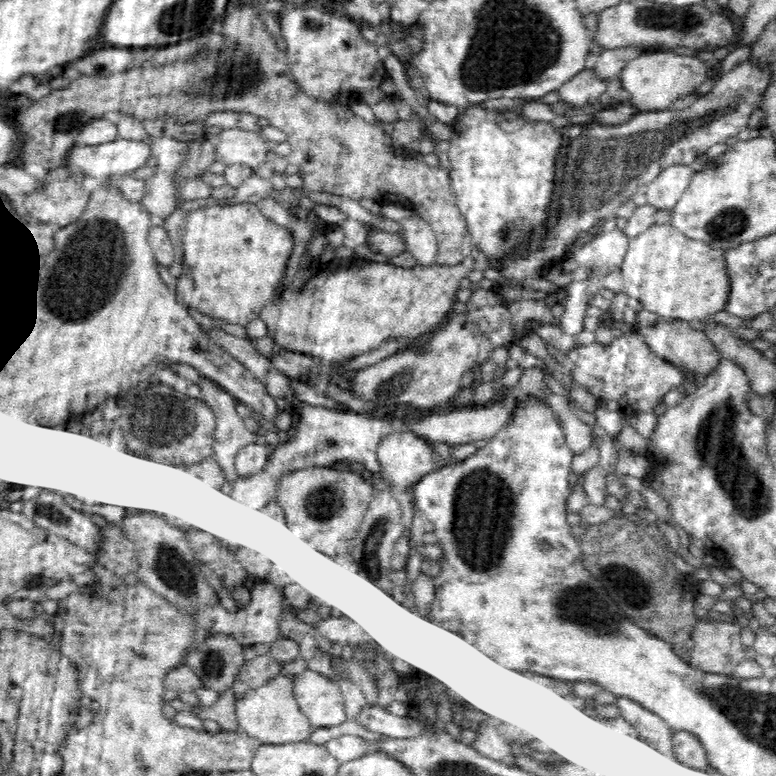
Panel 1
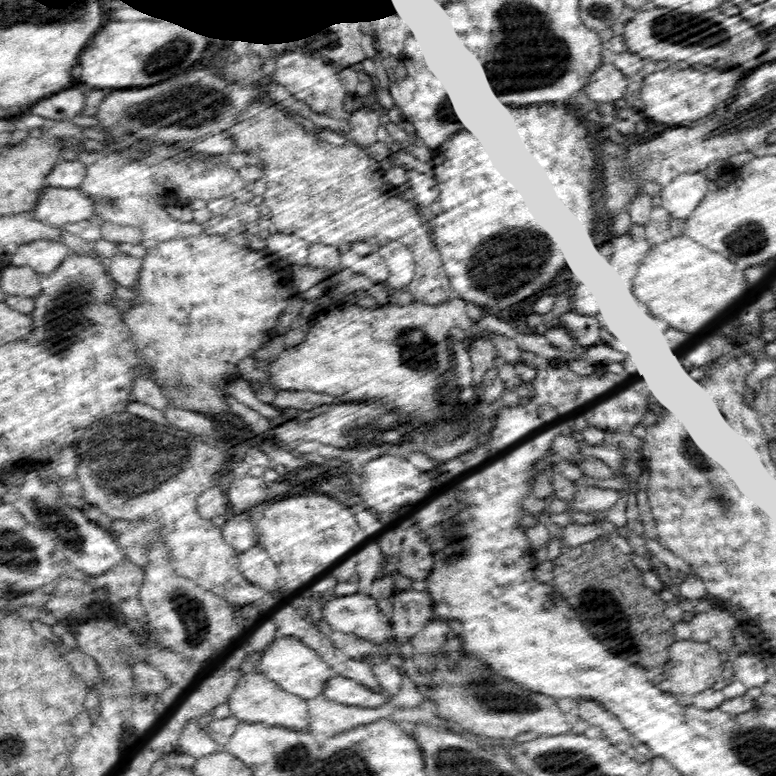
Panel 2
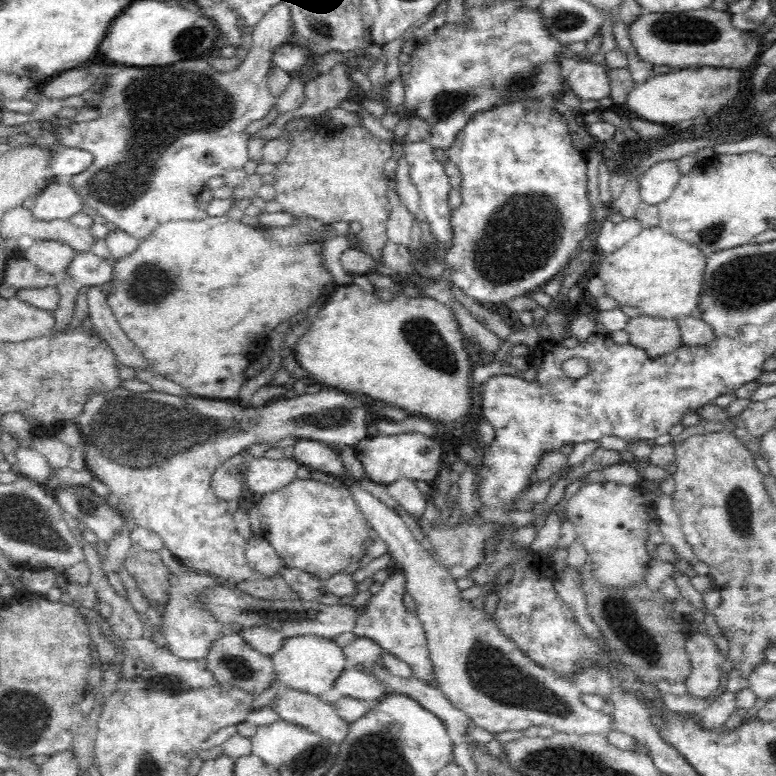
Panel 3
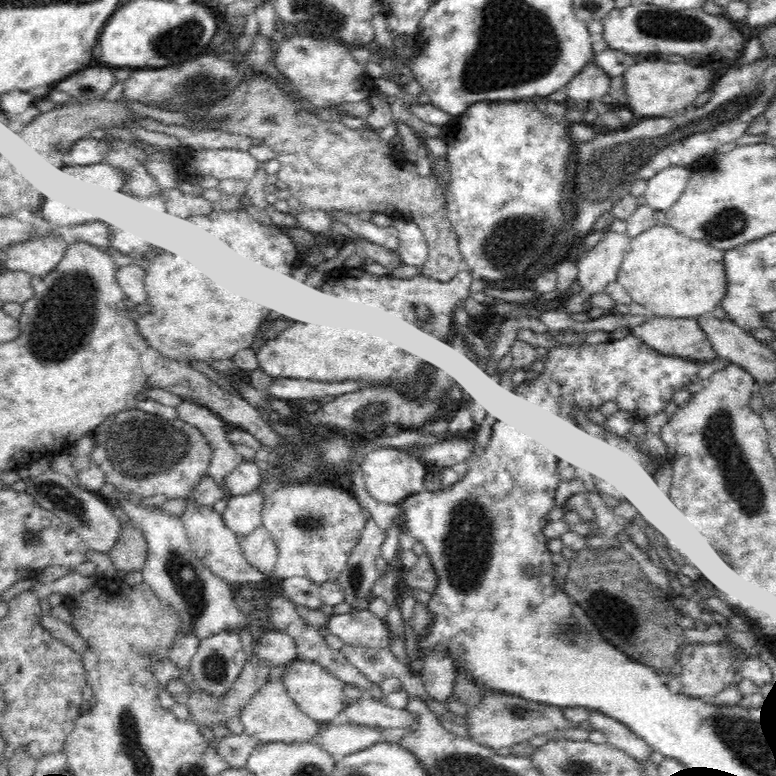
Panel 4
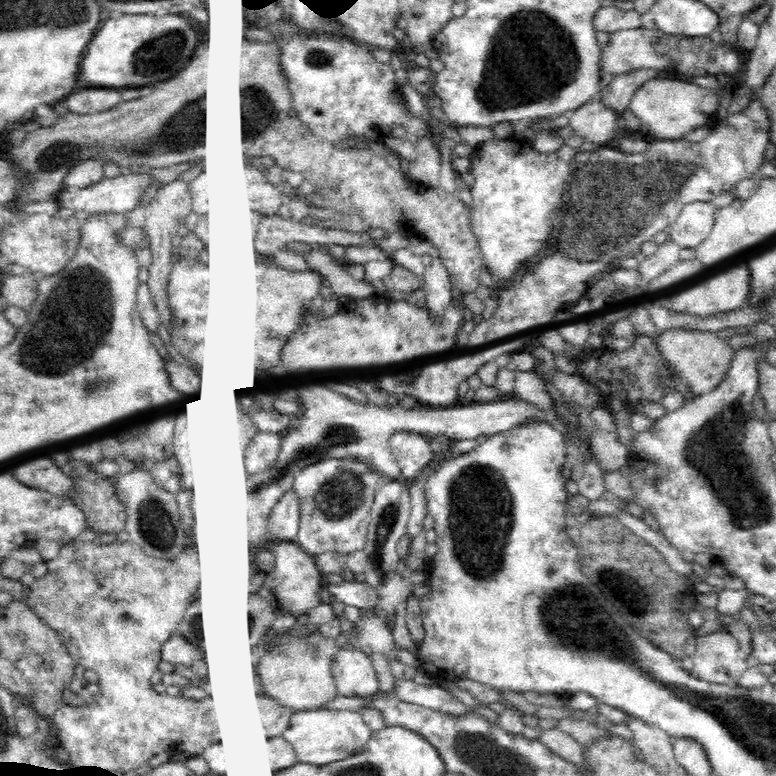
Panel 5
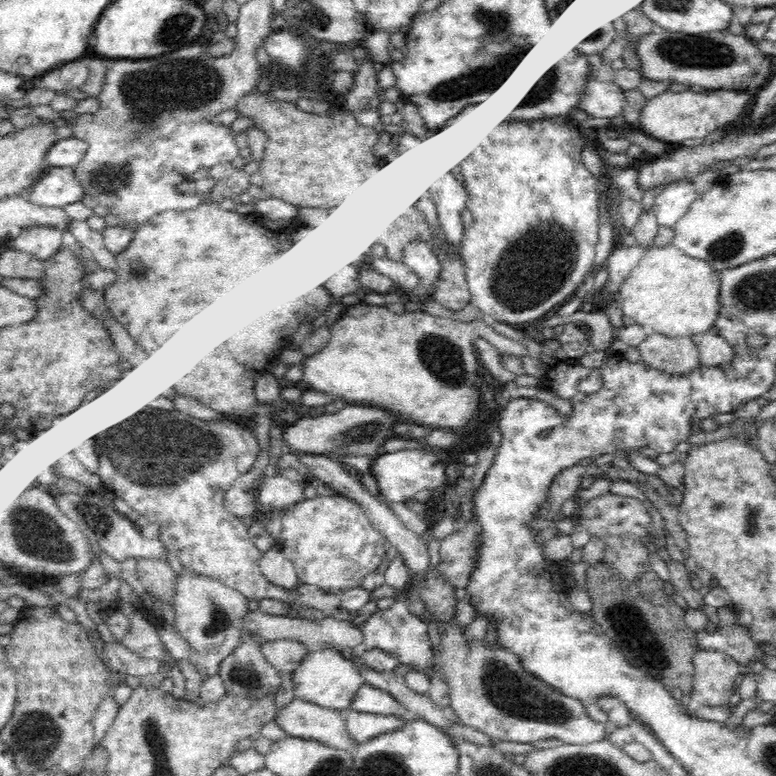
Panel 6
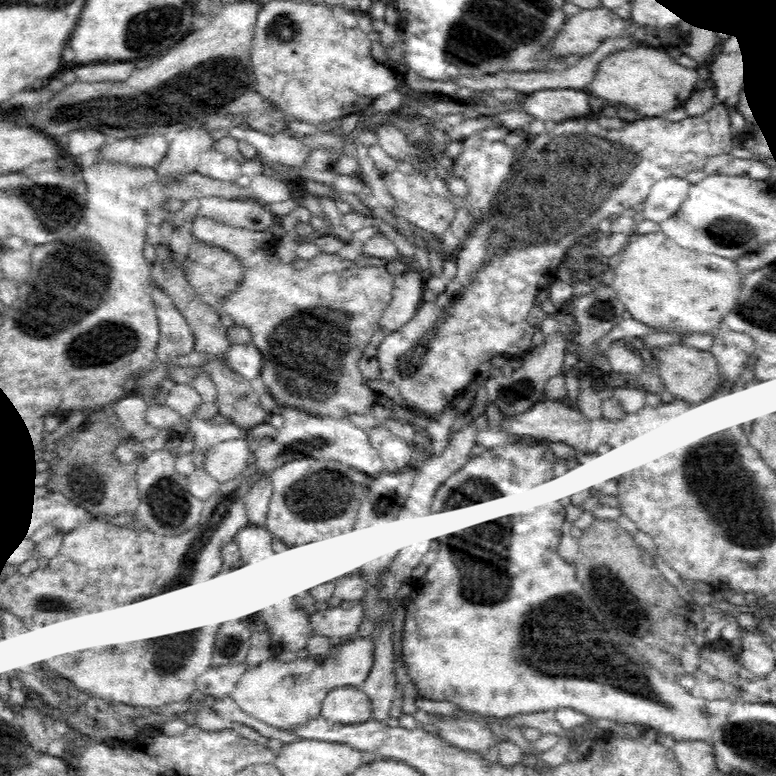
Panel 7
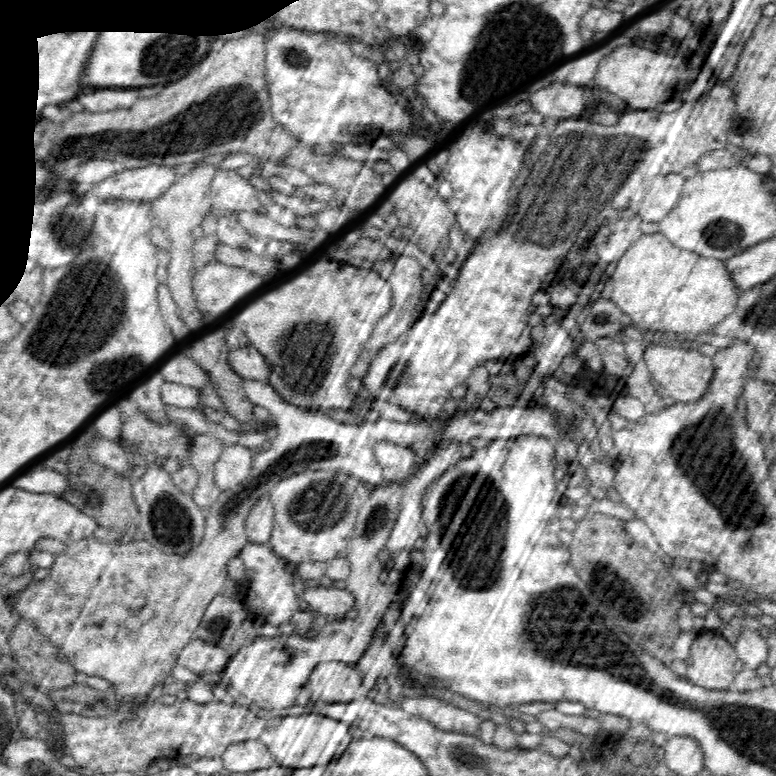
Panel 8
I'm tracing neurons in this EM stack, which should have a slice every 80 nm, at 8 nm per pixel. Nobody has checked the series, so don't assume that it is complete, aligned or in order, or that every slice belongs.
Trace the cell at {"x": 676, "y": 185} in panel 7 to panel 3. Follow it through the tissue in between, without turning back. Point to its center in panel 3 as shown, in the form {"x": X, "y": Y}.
{"x": 658, "y": 184}

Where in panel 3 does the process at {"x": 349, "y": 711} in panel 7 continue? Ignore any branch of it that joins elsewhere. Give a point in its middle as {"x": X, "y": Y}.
{"x": 306, "y": 663}

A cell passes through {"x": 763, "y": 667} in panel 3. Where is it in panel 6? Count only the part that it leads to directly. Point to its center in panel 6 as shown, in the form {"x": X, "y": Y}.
{"x": 774, "y": 688}

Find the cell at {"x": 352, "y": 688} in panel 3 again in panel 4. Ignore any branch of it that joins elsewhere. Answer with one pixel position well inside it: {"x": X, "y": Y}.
{"x": 364, "y": 711}

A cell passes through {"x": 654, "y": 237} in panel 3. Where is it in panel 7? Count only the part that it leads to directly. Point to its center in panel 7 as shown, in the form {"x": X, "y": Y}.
{"x": 665, "y": 285}

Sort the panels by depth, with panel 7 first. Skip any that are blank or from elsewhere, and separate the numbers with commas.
7, 8, 5, 1, 4, 2, 6, 3

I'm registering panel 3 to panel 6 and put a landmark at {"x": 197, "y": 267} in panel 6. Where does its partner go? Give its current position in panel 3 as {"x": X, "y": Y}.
{"x": 208, "y": 279}

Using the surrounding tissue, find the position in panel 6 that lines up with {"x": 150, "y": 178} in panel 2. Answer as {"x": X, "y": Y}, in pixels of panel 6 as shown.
{"x": 150, "y": 154}

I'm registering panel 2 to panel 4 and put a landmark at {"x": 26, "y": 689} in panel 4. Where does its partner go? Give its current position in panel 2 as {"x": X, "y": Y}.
{"x": 21, "y": 705}

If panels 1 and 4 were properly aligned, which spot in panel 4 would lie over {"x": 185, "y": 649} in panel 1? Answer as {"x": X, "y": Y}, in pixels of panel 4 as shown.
{"x": 185, "y": 644}

